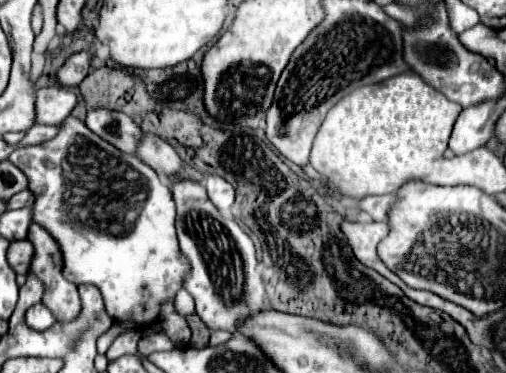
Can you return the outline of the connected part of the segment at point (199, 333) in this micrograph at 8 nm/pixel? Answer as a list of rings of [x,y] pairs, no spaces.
[[[190,313],[186,317],[186,321],[188,321],[190,329],[192,329],[192,341],[190,341],[190,345],[194,345],[194,347],[206,347],[210,331],[204,327],[204,323],[196,317],[196,313]]]

